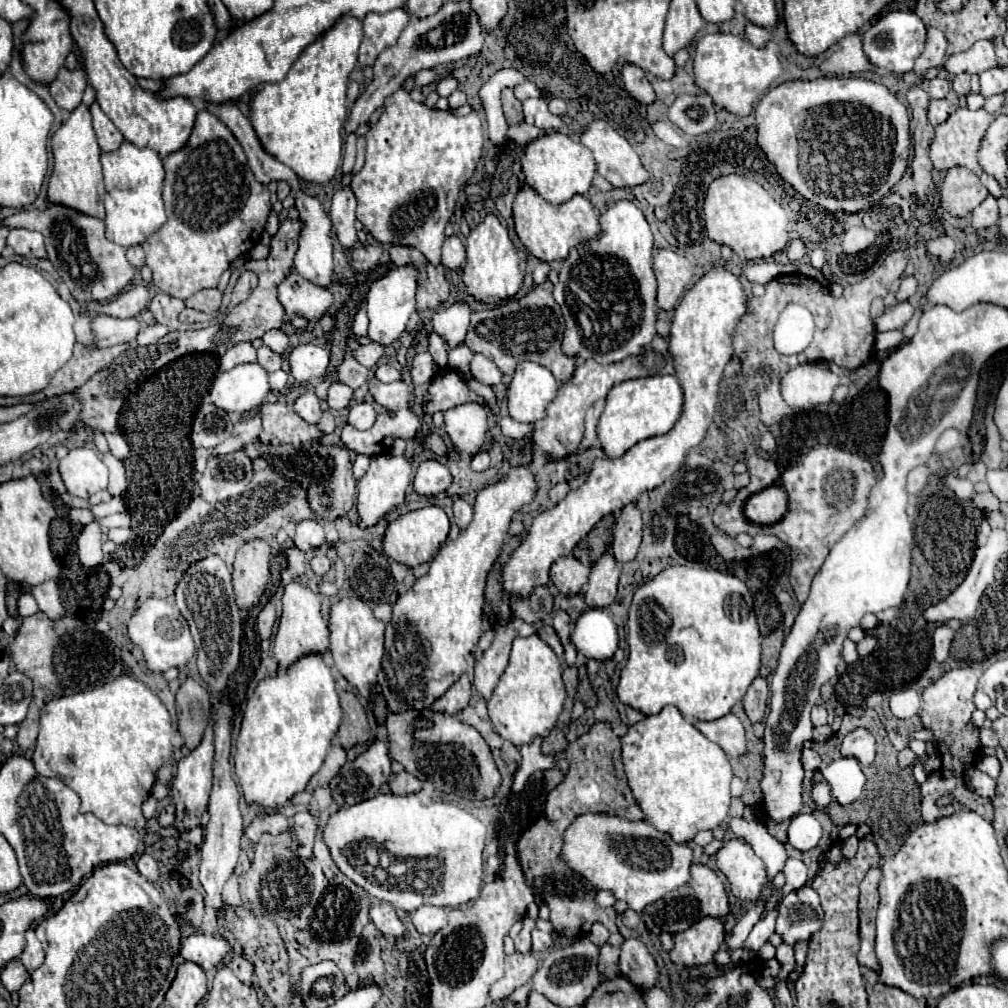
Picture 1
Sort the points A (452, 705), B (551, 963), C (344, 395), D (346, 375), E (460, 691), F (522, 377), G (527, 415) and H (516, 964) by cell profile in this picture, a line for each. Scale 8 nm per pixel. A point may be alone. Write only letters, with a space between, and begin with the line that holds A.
A E
B
C
D
F G
H

